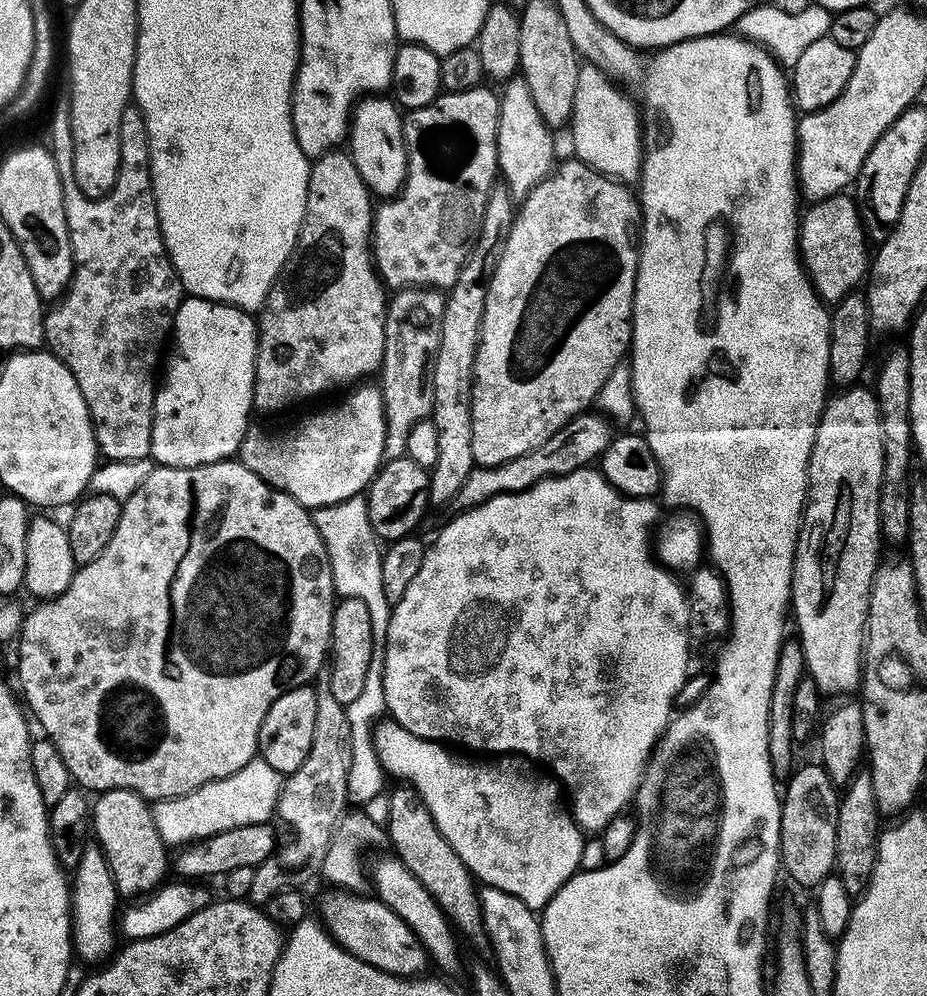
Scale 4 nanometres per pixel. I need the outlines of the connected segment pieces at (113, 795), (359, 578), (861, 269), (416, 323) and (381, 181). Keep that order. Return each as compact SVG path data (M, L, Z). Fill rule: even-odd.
M112 788L109 792L99 793L95 799L90 808L90 828L94 833L95 843L99 844L110 866L117 893L121 897L140 898L155 892L165 883L164 875L170 872L170 848L158 834L158 826L154 826L152 804L137 792L125 788Z
M363 495L350 497L329 508L317 508L314 519L318 526L318 534L322 534L322 542L326 546L326 554L332 571L332 581L336 587L337 597L358 598L358 602L366 602L366 610L370 610L370 626L374 638L374 650L370 654L370 670L366 670L366 682L347 707L350 722L351 757L349 776L346 778L348 799L353 805L368 806L372 799L383 793L386 773L380 765L376 747L372 741L372 733L378 721L385 715L384 707L384 659L386 658L386 630L390 605L382 584L383 562L382 548L378 537L370 526L368 517L368 501ZM340 564L365 564L368 568L340 568Z
M841 194L813 203L800 222L800 259L813 288L825 302L839 302L855 293L870 271L870 241L864 230L862 208L849 196Z
M415 288L399 291L391 297L385 315L384 352L380 389L385 414L384 458L396 460L406 454L406 441L420 420L432 412L434 362L441 341L441 318L445 297L437 289ZM410 298L410 299L409 299Z
M369 94L356 101L346 137L346 148L354 166L358 166L358 174L369 192L380 198L391 198L400 191L408 173L404 122L401 109L387 95Z

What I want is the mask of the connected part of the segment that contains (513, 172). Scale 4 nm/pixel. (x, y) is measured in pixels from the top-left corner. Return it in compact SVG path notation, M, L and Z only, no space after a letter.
M515 74L503 81L504 92L499 93L500 113L498 114L498 134L496 135L496 163L499 175L506 185L513 201L523 201L524 197L534 190L553 171L552 159L556 156L556 148L552 145L553 129L538 114L538 106L534 106L534 97L530 94L530 86L523 75Z

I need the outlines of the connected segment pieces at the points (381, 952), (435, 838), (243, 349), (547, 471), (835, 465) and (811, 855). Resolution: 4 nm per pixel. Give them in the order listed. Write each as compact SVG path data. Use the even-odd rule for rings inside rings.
M328 890L328 893L320 900L319 919L331 934L336 943L341 944L354 958L382 970L386 974L395 976L419 977L427 968L430 968L428 952L422 946L422 942L386 906L379 898L368 896L351 896L343 890Z
M396 786L388 796L388 824L386 823L386 840L394 851L395 859L400 860L430 890L430 894L438 902L445 916L476 948L489 947L488 936L484 932L484 919L480 905L480 893L477 881L471 870L458 858L454 846L446 842L446 838L438 830L430 810L426 810L424 799L410 786Z
M188 296L178 306L178 314L172 323L170 333L171 343L176 345L171 348L166 356L166 363L162 368L162 379L156 389L156 401L154 402L154 418L152 419L152 454L151 459L157 465L166 468L193 468L203 464L213 464L219 460L235 457L240 451L240 443L248 432L250 421L248 415L253 415L252 391L256 385L256 338L258 335L258 324L253 313L246 312L242 308L235 308L232 304L219 304L213 300L203 300L197 296Z
M592 410L581 412L566 426L562 426L558 434L546 438L542 446L530 450L530 454L522 454L498 466L473 468L466 482L462 484L462 490L458 490L454 501L455 507L467 510L474 506L482 506L482 502L490 502L490 498L495 496L501 496L507 492L524 492L543 480L565 476L571 472L577 472L579 468L595 465L600 455L610 446L613 435L614 428L607 416Z
M861 386L845 387L835 394L829 395L825 405L822 418L818 422L818 430L814 438L814 446L808 463L808 498L804 505L802 519L800 521L800 537L796 540L796 561L792 567L792 598L790 601L790 612L796 615L796 628L798 639L804 651L804 666L807 675L820 688L821 693L844 692L840 694L852 694L860 687L862 679L862 665L864 662L864 629L868 626L868 607L870 606L870 590L872 579L876 576L876 569L881 563L880 544L880 487L882 486L882 466L884 455L882 454L882 422L880 411L876 401L875 391L871 387Z
M813 762L813 764L804 764L795 769L787 777L786 783L788 786L784 786L782 790L782 803L778 809L778 819L780 822L780 863L782 865L783 871L786 873L788 871L788 876L796 884L801 884L804 888L809 888L809 890L815 889L820 883L825 880L828 876L833 875L836 859L834 858L834 837L836 831L838 831L838 806L840 805L840 792L838 791L837 785L832 783L830 774L826 774L824 765L819 762Z

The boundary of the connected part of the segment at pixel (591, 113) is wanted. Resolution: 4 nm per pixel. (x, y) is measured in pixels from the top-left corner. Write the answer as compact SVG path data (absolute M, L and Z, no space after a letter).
M585 63L578 74L578 90L574 94L574 110L570 121L575 159L588 164L613 180L636 182L642 163L642 116L630 101L615 88L617 85L600 69Z

